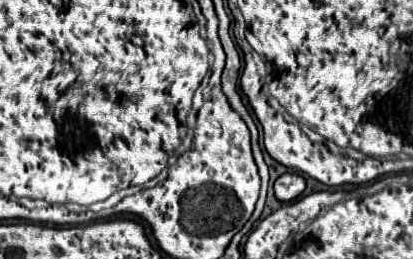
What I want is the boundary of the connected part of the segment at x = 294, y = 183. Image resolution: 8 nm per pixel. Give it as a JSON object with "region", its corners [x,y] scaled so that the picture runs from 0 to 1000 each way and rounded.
{"region":[[[690,668],[666,699],[666,761],[680,784],[714,776],[738,737],[738,699],[719,668]]]}

